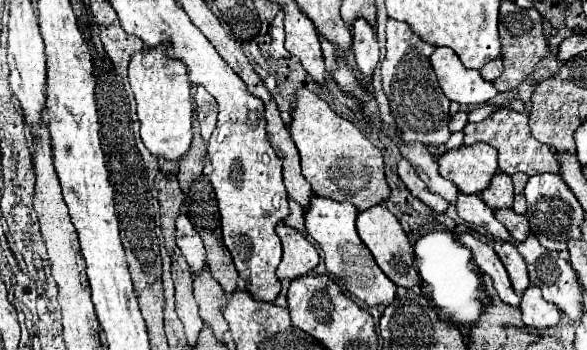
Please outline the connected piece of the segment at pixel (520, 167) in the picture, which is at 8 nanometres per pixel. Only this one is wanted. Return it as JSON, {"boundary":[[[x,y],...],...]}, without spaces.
{"boundary":[[[509,108],[495,110],[489,118],[477,124],[467,124],[463,128],[465,132],[465,144],[475,144],[475,142],[487,142],[499,152],[499,170],[513,176],[515,172],[525,172],[527,176],[535,176],[541,172],[559,172],[559,164],[555,162],[555,152],[541,142],[533,138],[527,126],[527,116],[519,114]]]}

